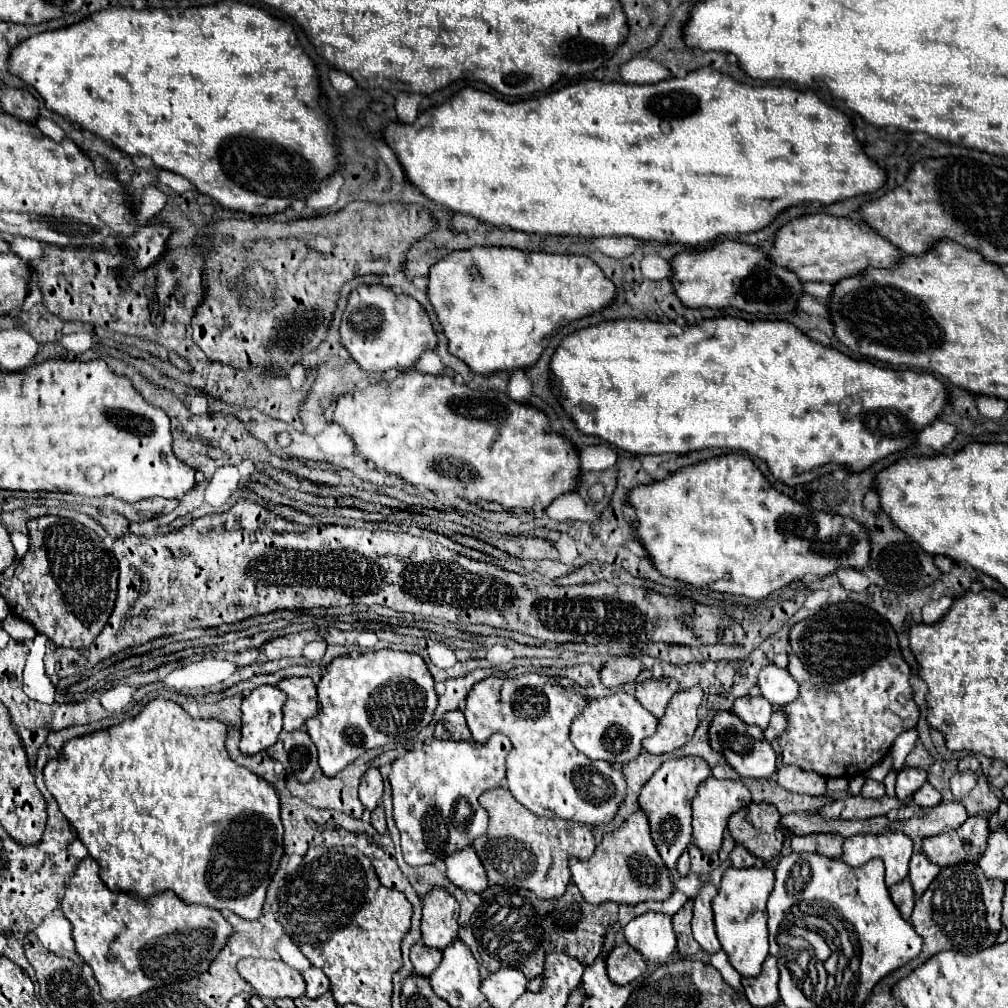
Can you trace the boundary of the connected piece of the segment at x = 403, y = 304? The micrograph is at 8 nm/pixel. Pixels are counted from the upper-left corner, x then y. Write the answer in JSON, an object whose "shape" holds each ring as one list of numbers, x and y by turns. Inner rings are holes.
{"shape":[[360,285,350,293,340,337,352,359,370,373,412,369,424,351,436,349,438,345,426,309,414,297,394,293,386,285]]}

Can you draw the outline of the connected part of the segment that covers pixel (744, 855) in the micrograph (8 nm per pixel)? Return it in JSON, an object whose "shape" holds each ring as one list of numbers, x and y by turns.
{"shape":[[736,845,736,847,732,849,732,853,730,853,730,861,732,861,734,867,742,869,742,867,754,867,758,859,756,859,748,849,744,849,742,845]]}

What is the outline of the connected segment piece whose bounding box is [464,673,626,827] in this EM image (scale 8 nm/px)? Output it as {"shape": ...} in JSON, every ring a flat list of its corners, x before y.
{"shape":[[524,673,518,677,486,677,466,697,464,717,476,743,502,733,518,749,518,765,506,765,510,793,534,815,560,817,584,825,606,825,624,799,624,777,608,761,592,761,568,739,570,723,582,713,588,695,568,677]]}

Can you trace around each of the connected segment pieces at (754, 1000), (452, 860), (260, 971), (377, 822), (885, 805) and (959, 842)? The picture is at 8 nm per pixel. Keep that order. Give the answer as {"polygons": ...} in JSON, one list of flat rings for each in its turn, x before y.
{"polygons":[[[772,955,766,957,758,977,744,977,744,995,754,1007,768,1007,780,1001,778,997,778,967]],[[472,847,448,855,444,863,446,863,446,875,456,887,474,893,482,893,488,887,488,877]],[[246,957,238,963,238,973,254,987,262,999,296,999,306,991,302,975,282,961]],[[378,805,378,807,372,811,370,823,372,823,380,833,386,831,386,817,384,817,384,807,382,807,382,805]],[[862,795,838,799,832,805,824,805,820,809,822,817,834,817,834,819,868,819,876,815,886,815,892,807,900,809,908,805,910,801,900,801,898,797,884,795,882,799,866,799]],[[968,817,968,821,952,833,922,839,922,851,940,867,956,865,960,861,978,861,986,849,990,823,986,817]]]}

